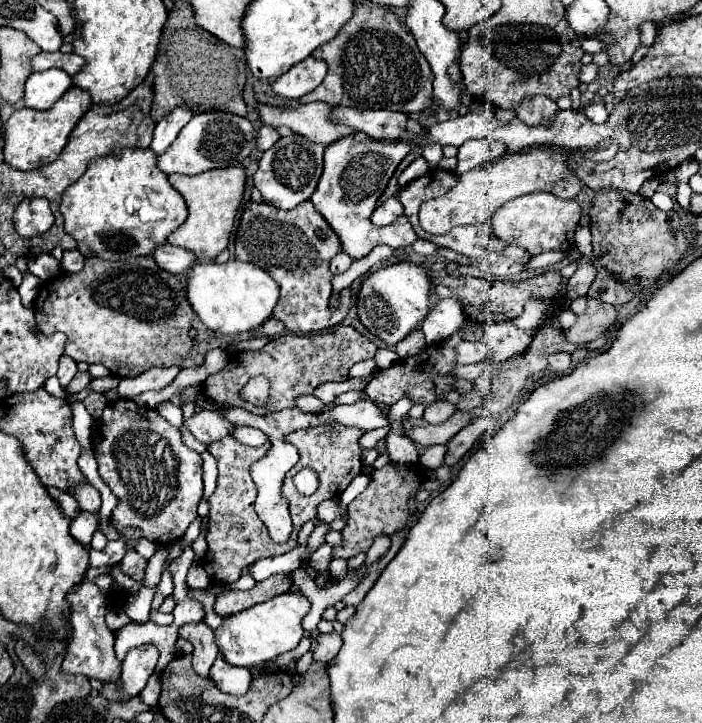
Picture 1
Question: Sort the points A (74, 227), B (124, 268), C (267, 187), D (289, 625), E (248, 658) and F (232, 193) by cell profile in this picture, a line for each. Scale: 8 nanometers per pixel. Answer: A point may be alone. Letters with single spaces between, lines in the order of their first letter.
A
B
C
D E
F

